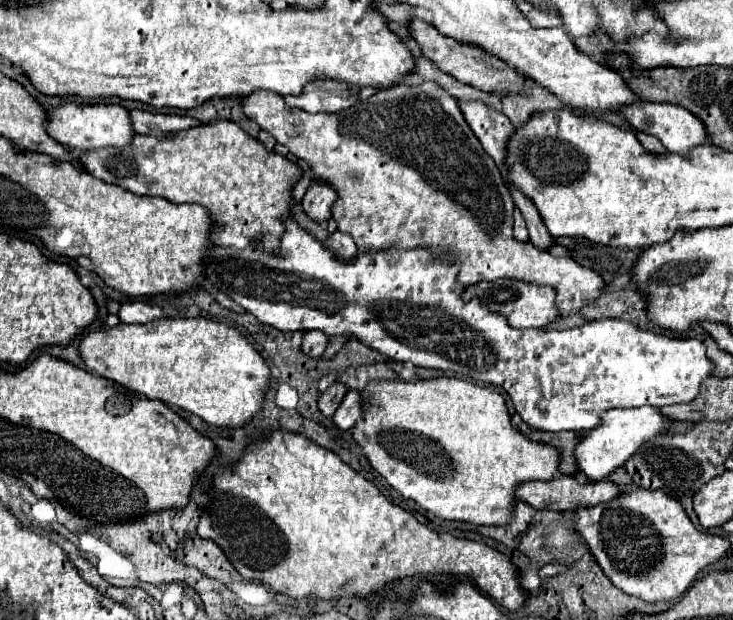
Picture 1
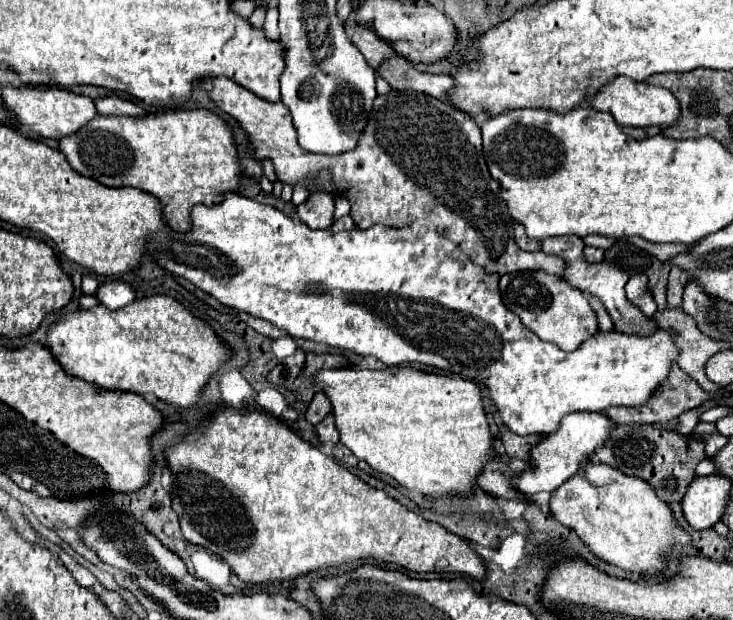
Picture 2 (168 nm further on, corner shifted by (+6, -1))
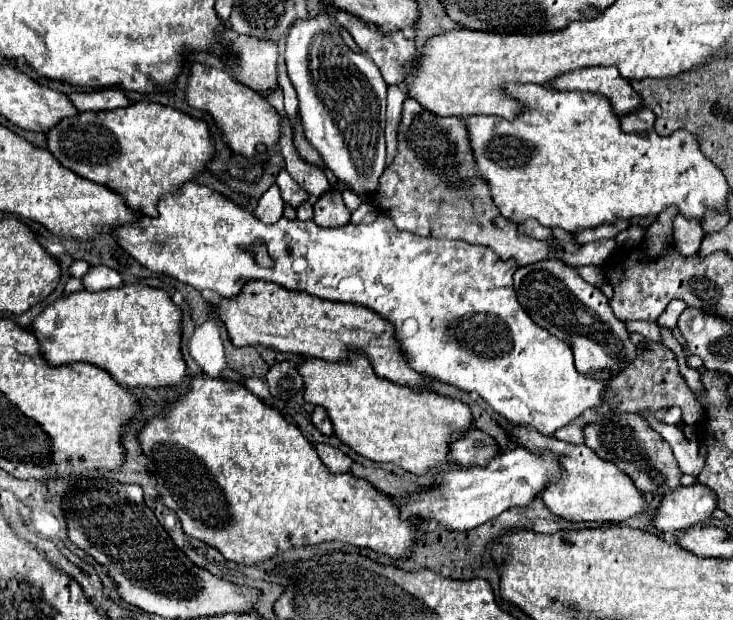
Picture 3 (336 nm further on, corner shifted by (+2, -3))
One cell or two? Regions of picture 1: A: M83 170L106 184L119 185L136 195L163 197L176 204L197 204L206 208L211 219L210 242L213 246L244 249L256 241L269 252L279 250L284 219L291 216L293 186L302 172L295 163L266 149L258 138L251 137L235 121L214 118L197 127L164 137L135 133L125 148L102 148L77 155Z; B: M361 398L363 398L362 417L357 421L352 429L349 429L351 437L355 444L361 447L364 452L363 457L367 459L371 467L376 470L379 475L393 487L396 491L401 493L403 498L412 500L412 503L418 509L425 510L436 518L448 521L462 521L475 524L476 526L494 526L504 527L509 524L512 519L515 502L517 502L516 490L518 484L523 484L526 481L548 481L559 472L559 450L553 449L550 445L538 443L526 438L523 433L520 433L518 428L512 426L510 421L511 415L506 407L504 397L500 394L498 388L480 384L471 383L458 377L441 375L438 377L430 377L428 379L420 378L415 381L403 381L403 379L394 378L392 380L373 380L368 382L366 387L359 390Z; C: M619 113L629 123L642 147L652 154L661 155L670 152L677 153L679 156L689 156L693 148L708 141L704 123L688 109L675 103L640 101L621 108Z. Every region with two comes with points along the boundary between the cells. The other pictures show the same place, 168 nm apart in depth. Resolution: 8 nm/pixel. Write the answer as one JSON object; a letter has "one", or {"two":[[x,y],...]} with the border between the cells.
{"A":"one","B":"one","C":{"two":[[634,131],[641,130],[655,136],[667,151]]}}

